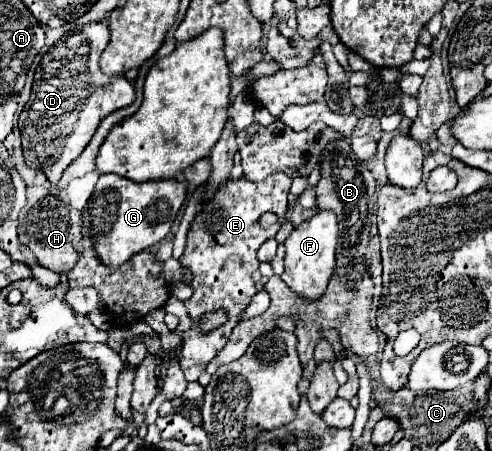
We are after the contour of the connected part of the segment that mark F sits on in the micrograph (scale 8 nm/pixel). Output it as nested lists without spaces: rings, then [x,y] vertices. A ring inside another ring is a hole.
[[[318,210],[310,220],[296,226],[286,238],[286,258],[284,258],[284,274],[282,280],[304,298],[318,298],[328,286],[336,264],[336,242],[338,242],[338,218],[332,210]]]

